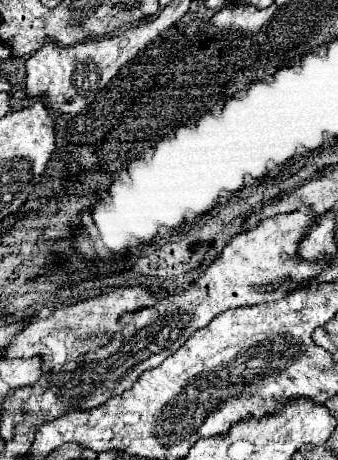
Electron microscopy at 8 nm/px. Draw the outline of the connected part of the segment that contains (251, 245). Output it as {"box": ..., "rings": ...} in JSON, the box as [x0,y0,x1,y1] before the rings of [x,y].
{"box":[17,208,321,436],"rings":[[[301,208],[291,214],[279,214],[263,220],[255,230],[237,234],[191,286],[167,294],[151,308],[125,314],[119,320],[121,330],[111,336],[107,346],[87,352],[79,358],[75,370],[57,372],[43,394],[31,396],[25,402],[21,416],[17,416],[17,436],[31,436],[41,424],[57,420],[57,416],[63,416],[65,412],[93,410],[105,404],[105,400],[129,390],[141,372],[159,366],[169,354],[175,354],[195,330],[205,328],[217,314],[229,308],[279,300],[289,294],[281,288],[273,294],[253,294],[253,288],[269,286],[285,276],[293,280],[293,284],[301,284],[311,276],[317,276],[321,272],[321,262],[305,264],[303,260],[297,260],[297,246],[311,228],[311,210]]]}

